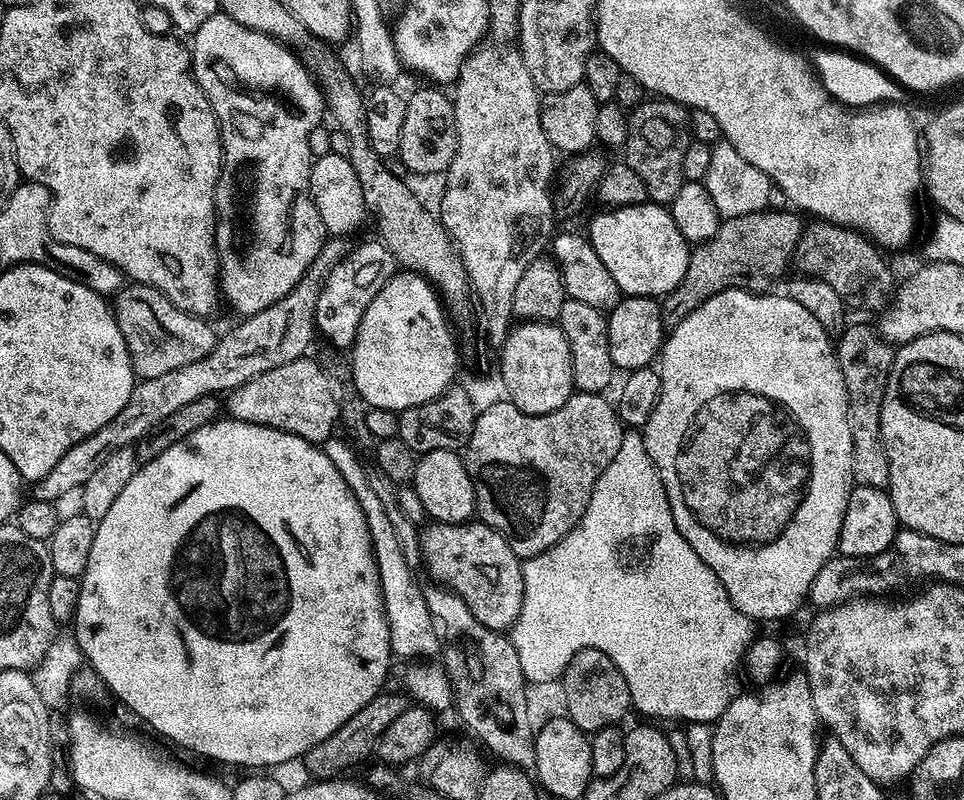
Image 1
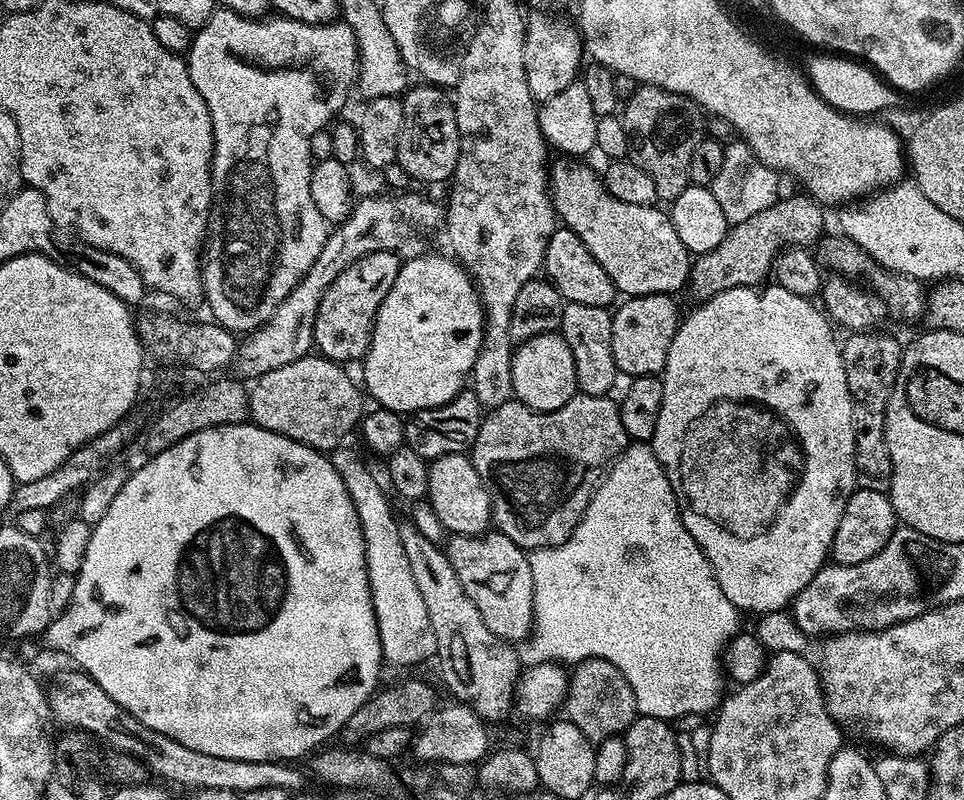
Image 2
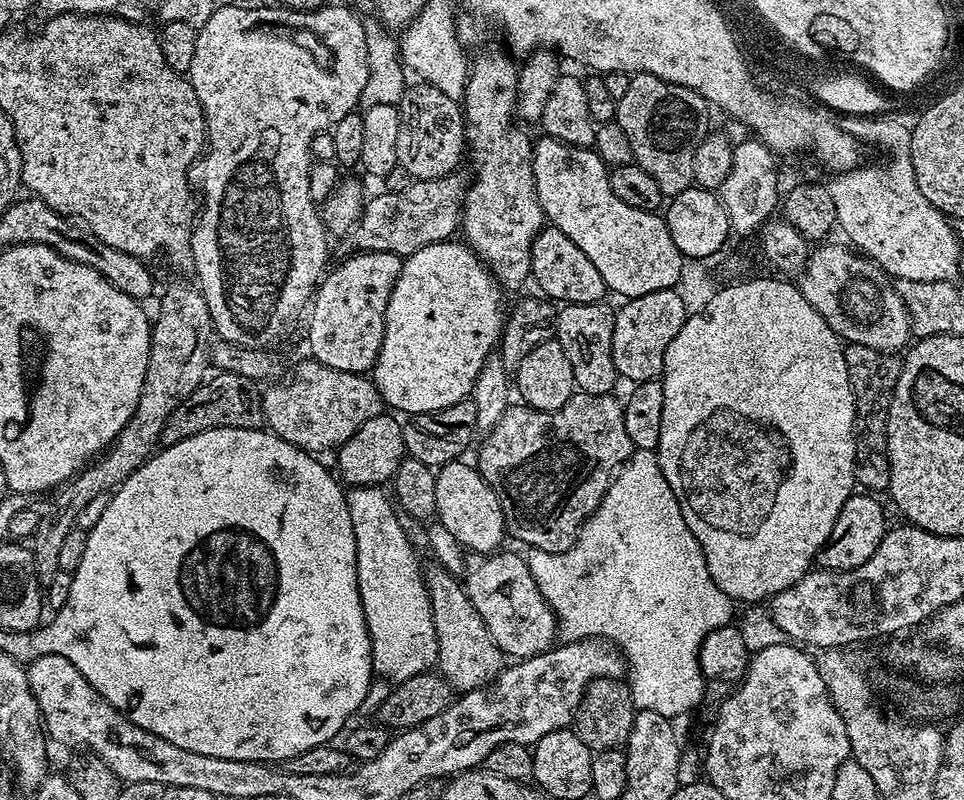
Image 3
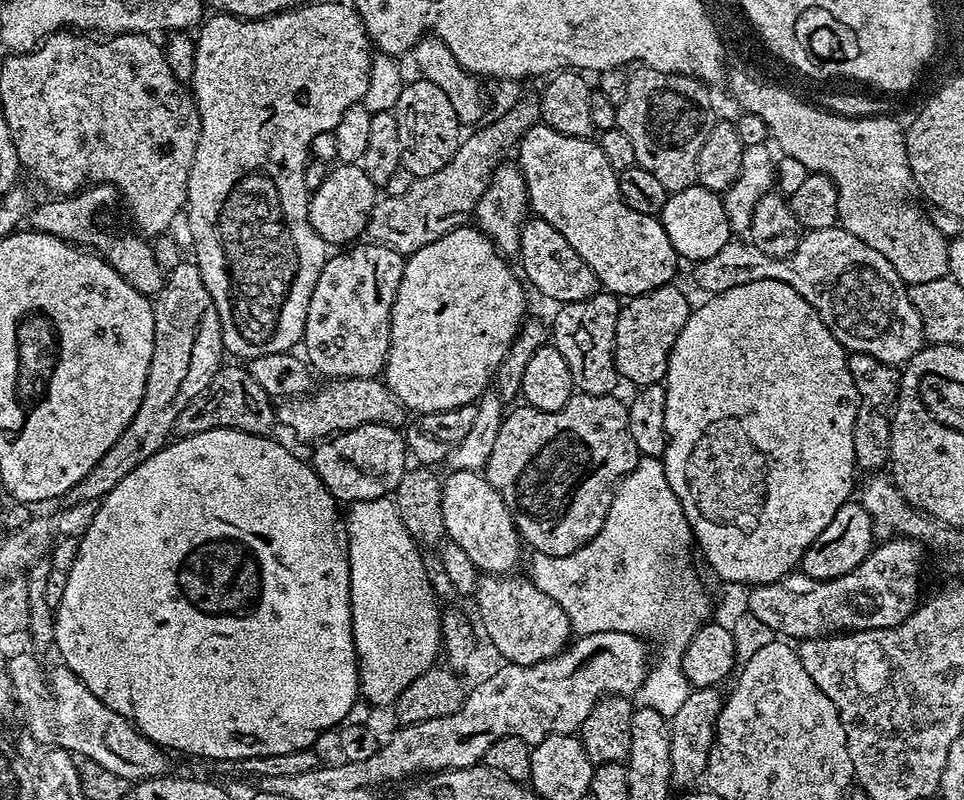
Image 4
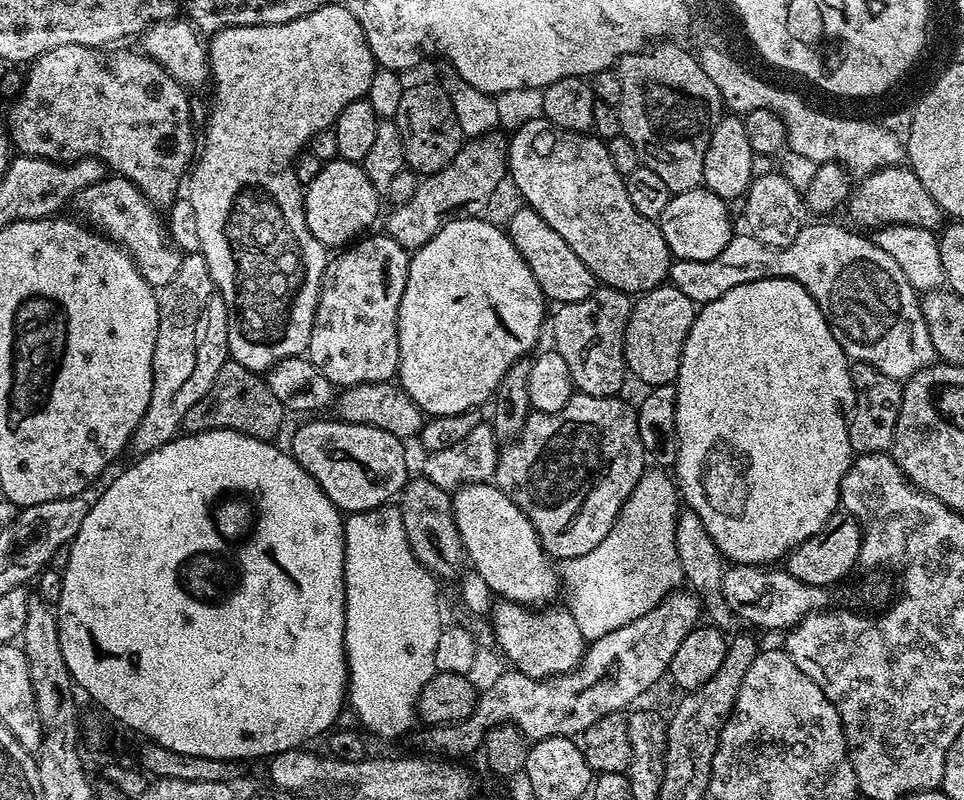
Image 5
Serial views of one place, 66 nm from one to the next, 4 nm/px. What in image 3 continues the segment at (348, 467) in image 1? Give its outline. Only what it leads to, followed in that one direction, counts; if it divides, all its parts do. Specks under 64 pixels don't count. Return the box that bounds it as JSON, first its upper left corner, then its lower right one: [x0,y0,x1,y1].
[346,486,437,682]

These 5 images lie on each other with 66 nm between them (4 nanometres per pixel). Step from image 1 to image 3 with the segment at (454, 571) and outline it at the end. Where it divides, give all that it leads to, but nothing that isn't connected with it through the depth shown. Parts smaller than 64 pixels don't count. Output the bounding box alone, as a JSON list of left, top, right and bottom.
[462,550,558,658]

